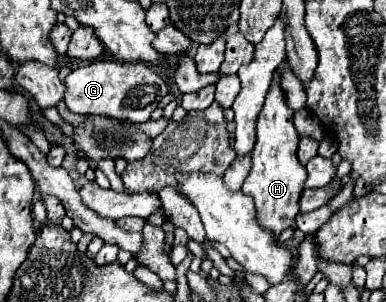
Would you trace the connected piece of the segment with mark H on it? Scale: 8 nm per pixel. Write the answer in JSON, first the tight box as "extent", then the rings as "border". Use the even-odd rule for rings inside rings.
{"extent":[241,72,307,236],"border":[[[275,72],[265,104],[257,116],[257,142],[251,154],[253,166],[241,190],[255,200],[261,226],[269,226],[277,236],[281,230],[289,228],[295,216],[299,214],[297,202],[303,190],[303,182],[307,178],[305,166],[301,166],[297,158],[297,144],[299,144],[299,134],[293,124],[293,110],[287,106],[285,92],[281,90],[281,74]]]}

